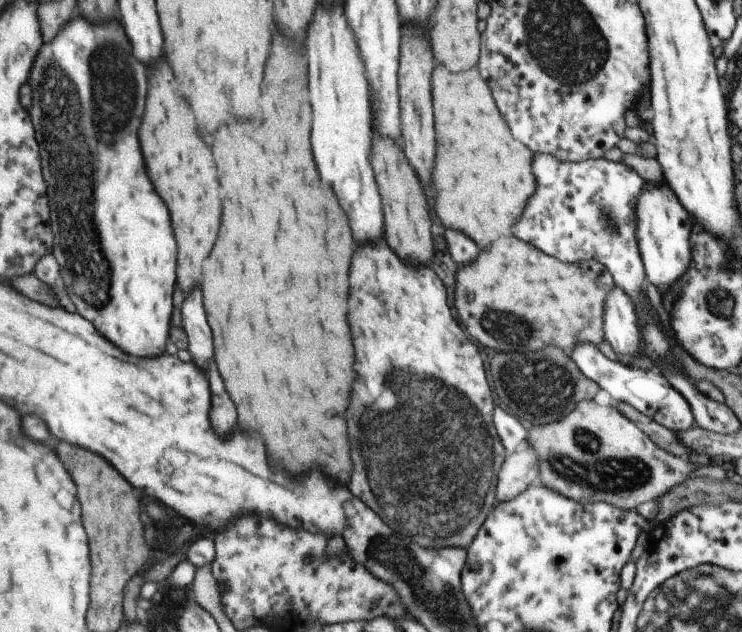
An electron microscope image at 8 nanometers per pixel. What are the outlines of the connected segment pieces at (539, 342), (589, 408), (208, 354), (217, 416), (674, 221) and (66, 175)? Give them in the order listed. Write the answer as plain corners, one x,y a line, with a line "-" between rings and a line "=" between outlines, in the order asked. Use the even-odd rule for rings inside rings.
511,234
455,272
453,300
465,332
485,348
527,352
551,344
570,351
577,343
603,342
604,307
613,287
611,273
597,260
565,263
=
581,401
561,420
544,425
534,425
524,442
539,458
539,475
536,482
563,494
577,503
604,502
618,509
631,511
642,502
655,501
666,494
669,488
679,485
695,472
697,465
689,462
685,455
675,456
657,447
633,422
621,415
613,403
602,406
594,401
=
195,288
191,296
185,300
183,318
185,318
185,330
189,334
189,342
191,342
189,350
193,352
195,362
207,368
207,360
215,356
215,350
213,350
213,330
207,322
201,288
=
211,360
209,364
209,380
213,384
213,410
211,410
211,416
213,416
213,426
215,430
225,436
233,430
233,426
237,424
237,406
235,402
231,400
227,388
225,388
225,382
219,374
219,368
215,364
215,360
=
645,181
645,184
649,184
649,188
645,188
645,196
641,196
641,208
637,208
637,216
641,216
641,252
645,252
645,268
649,268
649,282
656,287
657,292
661,292
667,287
671,287
677,279
680,278
683,272
687,271
689,266
689,258
691,258
691,250
689,250
689,230
691,230
691,222
689,222
689,216
687,212
683,210
683,206
677,202
675,194
671,192
671,188
665,184
665,182
659,181
658,183
652,184
650,181
=
73,16
57,33
55,40
41,47
31,86
33,106
29,117
41,148
51,192
55,258
61,264
65,286
69,286
66,292
75,302
79,314
91,318
99,332
113,340
121,350
139,358
159,356
165,352
171,334
173,294
177,286
177,238
171,212
147,174
139,142
139,128
147,100
147,66
135,58
133,44
117,20
95,24
83,16
-
63,102
71,106
57,108
-
61,112
67,116
67,124
61,124
-
81,190
91,192
87,194
83,212

